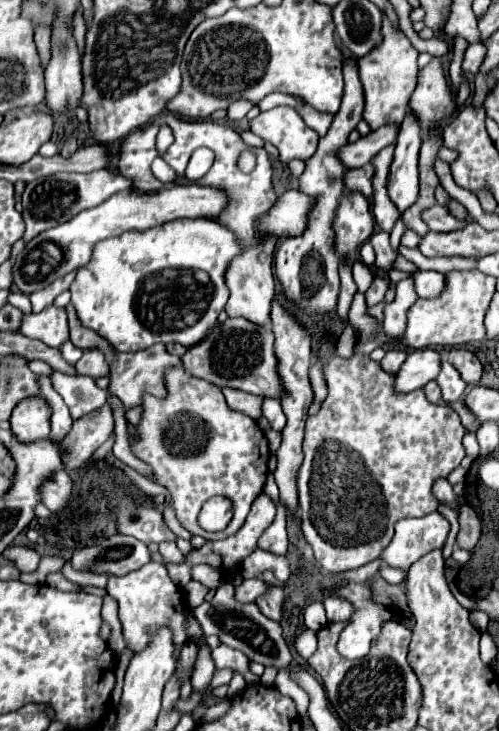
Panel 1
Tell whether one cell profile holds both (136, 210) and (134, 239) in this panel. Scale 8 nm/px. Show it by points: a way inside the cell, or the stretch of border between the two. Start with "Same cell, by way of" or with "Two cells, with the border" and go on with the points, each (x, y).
Two cells, with the border (96, 246), (102, 240), (121, 236), (133, 229), (150, 229), (154, 228), (154, 226), (162, 225), (164, 222), (175, 220)

